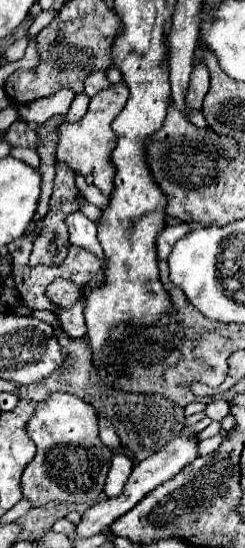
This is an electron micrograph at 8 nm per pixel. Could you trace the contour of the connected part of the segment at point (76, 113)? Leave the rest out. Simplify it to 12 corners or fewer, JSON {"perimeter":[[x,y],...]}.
{"perimeter":[[75,95],[65,121],[79,121],[87,113],[89,97]]}

